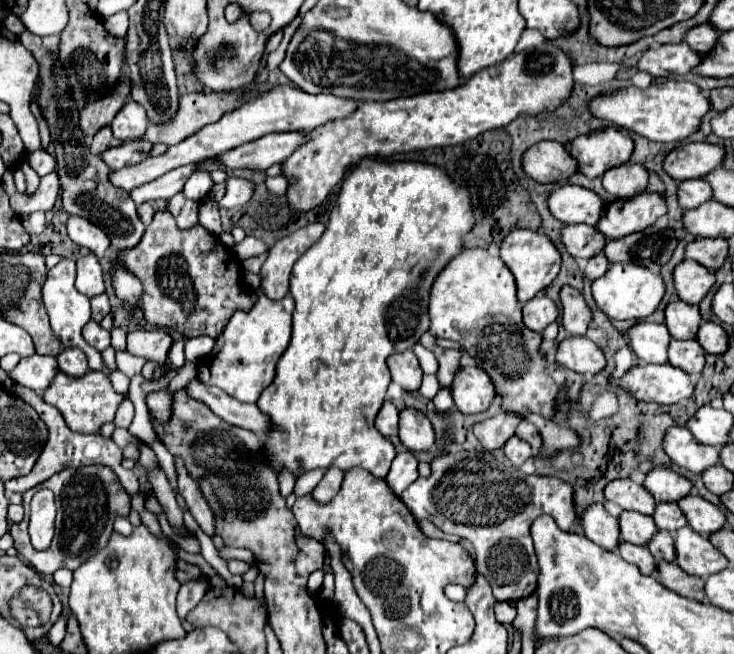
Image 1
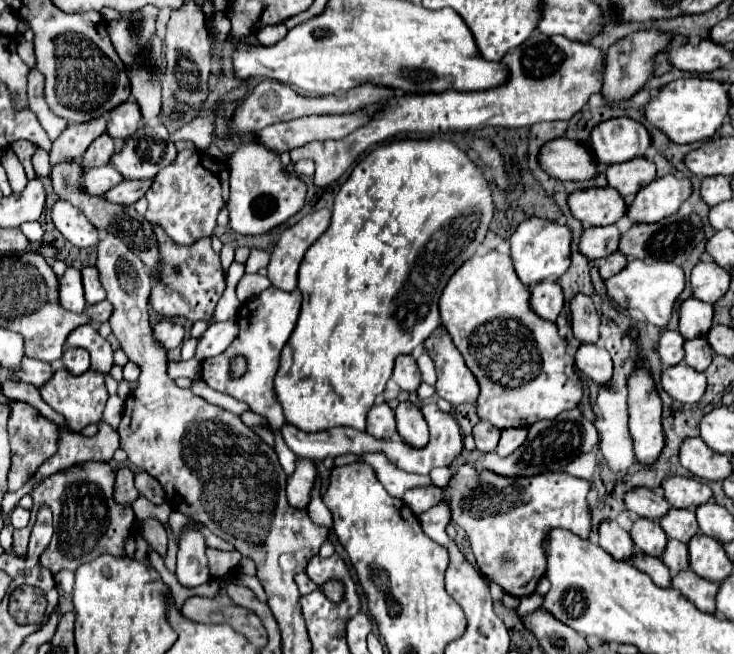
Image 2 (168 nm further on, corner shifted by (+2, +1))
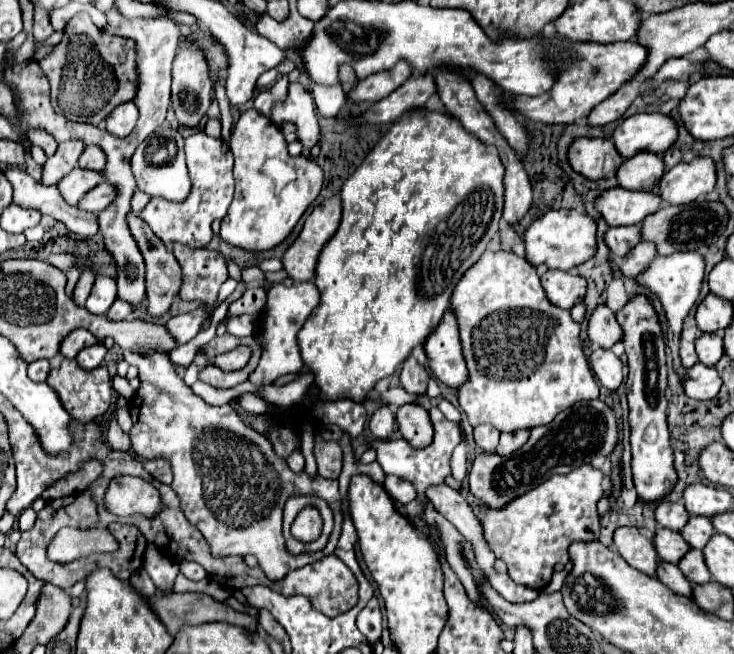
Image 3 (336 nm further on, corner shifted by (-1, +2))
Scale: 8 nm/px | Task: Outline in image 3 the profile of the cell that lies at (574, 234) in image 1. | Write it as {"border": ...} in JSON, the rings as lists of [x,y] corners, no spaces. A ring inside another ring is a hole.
{"border":[[[634,224],[634,226],[608,228],[608,232],[604,234],[604,242],[612,254],[626,256],[626,252],[640,242],[640,224],[638,226]]]}

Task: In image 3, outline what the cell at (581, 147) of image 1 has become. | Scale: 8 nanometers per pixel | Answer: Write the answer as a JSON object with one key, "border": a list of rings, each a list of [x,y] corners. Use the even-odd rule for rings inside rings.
{"border":[[[634,114],[616,126],[612,140],[616,150],[624,154],[624,158],[630,158],[638,152],[664,154],[676,136],[678,128],[672,118],[664,114]]]}

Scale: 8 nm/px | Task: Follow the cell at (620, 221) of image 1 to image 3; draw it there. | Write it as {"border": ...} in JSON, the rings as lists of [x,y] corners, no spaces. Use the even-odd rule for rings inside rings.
{"border":[[[692,158],[666,172],[658,184],[658,194],[666,204],[690,204],[698,196],[714,190],[716,170],[710,158]]]}

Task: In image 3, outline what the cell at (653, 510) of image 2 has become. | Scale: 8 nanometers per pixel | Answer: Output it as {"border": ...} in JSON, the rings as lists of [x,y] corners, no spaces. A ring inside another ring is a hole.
{"border":[[[660,500],[656,502],[654,506],[654,518],[660,526],[664,528],[670,528],[670,530],[680,530],[690,514],[684,510],[684,504],[682,502],[670,502],[670,500]]]}

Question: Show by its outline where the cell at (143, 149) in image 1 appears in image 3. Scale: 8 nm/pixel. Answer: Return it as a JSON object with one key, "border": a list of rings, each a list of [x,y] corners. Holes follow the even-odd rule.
{"border":[[[160,128],[152,132],[134,152],[132,156],[132,172],[136,178],[136,186],[148,196],[162,196],[174,202],[180,202],[188,196],[192,184],[188,178],[186,162],[184,162],[184,138],[178,130]]]}

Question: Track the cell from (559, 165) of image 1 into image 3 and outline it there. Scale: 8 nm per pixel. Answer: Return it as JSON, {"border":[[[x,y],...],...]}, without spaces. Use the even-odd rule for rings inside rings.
{"border":[[[580,136],[568,148],[568,164],[588,180],[614,178],[620,162],[624,162],[624,158],[616,152],[610,138]]]}

